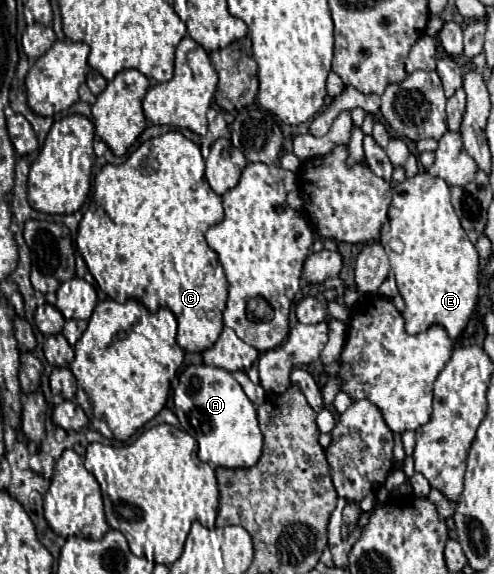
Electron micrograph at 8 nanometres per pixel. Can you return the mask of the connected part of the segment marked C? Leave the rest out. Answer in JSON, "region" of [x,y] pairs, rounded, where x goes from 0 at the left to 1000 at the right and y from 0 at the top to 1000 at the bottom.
{"region":[[[336,230],[328,237],[316,237],[316,240],[304,240],[296,247],[287,247],[247,286],[215,286],[202,303],[194,307],[190,314],[190,345],[182,352],[182,362],[170,369],[162,390],[158,390],[158,411],[154,411],[154,425],[158,425],[158,436],[182,470],[182,477],[190,481],[198,502],[206,509],[215,509],[227,523],[235,526],[255,526],[263,519],[275,519],[283,523],[304,544],[316,544],[324,533],[336,533],[352,544],[356,557],[360,557],[360,585],[356,585],[356,596],[368,610],[381,610],[381,613],[409,613],[417,606],[425,606],[449,571],[453,571],[453,561],[449,561],[449,544],[457,537],[457,519],[462,519],[462,491],[457,491],[457,481],[453,481],[453,470],[449,470],[449,460],[441,453],[441,443],[421,429],[421,422],[413,418],[413,408],[425,394],[441,390],[445,383],[453,380],[453,362],[449,362],[449,348],[445,341],[425,328],[425,321],[417,317],[417,307],[413,307],[413,275],[405,268],[405,258],[401,251],[393,251],[389,244],[381,244],[368,230]]]}

